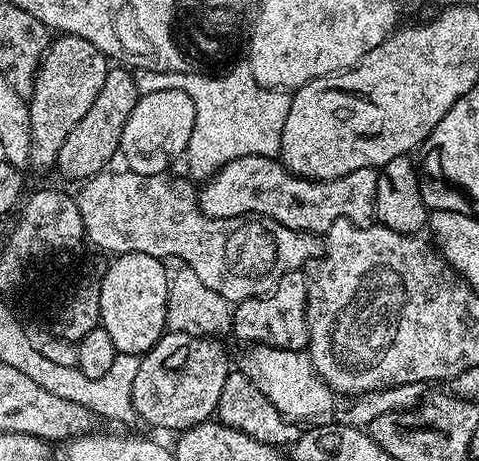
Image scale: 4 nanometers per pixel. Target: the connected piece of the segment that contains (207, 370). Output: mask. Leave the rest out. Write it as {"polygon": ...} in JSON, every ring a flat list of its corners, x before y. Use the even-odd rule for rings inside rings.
{"polygon":[[164,332,157,340,157,344,153,344,153,348,139,359,140,367,137,369,137,376,134,377,132,390,132,407,135,409,138,421,140,423,148,422,147,426,151,428,154,428,156,424,165,424,165,432,182,432,183,424,187,424,188,430,189,422,193,423,193,420,195,420,195,392,221,392,221,388,225,388,225,380,233,373,232,359,231,362,227,359,227,352,219,342,222,341,215,336,202,338,201,336,189,336,181,332]]}

